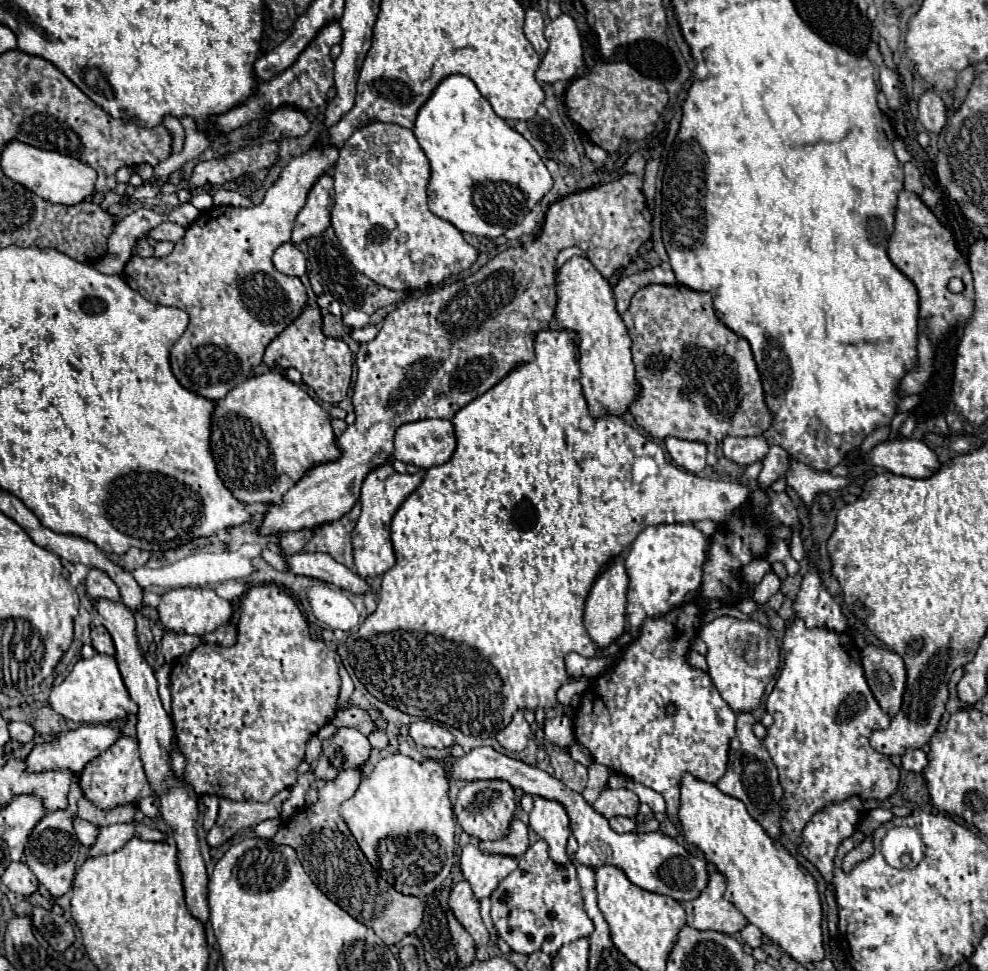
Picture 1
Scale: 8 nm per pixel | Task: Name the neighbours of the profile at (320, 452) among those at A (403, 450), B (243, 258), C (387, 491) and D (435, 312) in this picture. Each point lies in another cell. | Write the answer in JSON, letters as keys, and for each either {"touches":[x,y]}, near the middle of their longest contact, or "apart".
{"A":"apart","B":{"touches":[234,387]},"C":"apart","D":{"touches":[307,472]}}

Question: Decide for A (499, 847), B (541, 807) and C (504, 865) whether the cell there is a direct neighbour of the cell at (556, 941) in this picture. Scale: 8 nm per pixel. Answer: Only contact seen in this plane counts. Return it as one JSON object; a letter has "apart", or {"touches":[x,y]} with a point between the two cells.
{"A":{"touches":[524,852]},"B":{"touches":[550,855]},"C":{"touches":[504,878]}}

